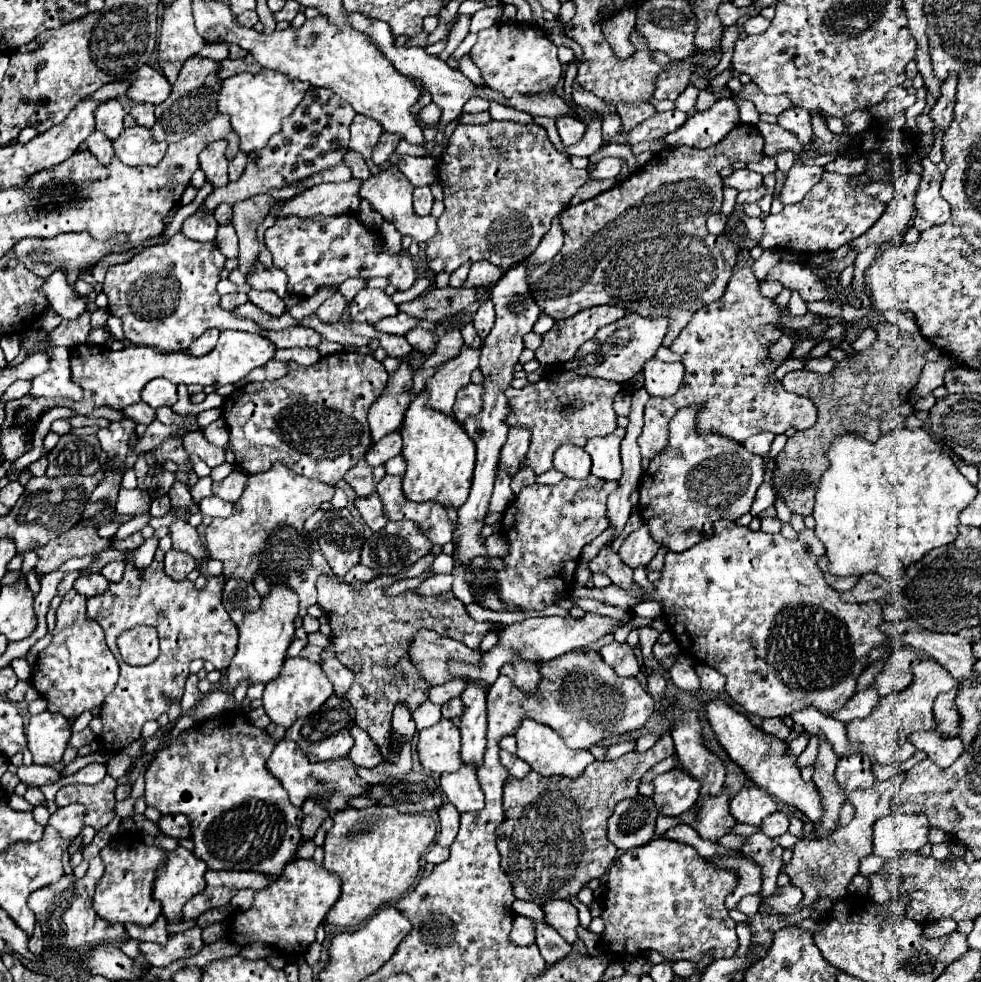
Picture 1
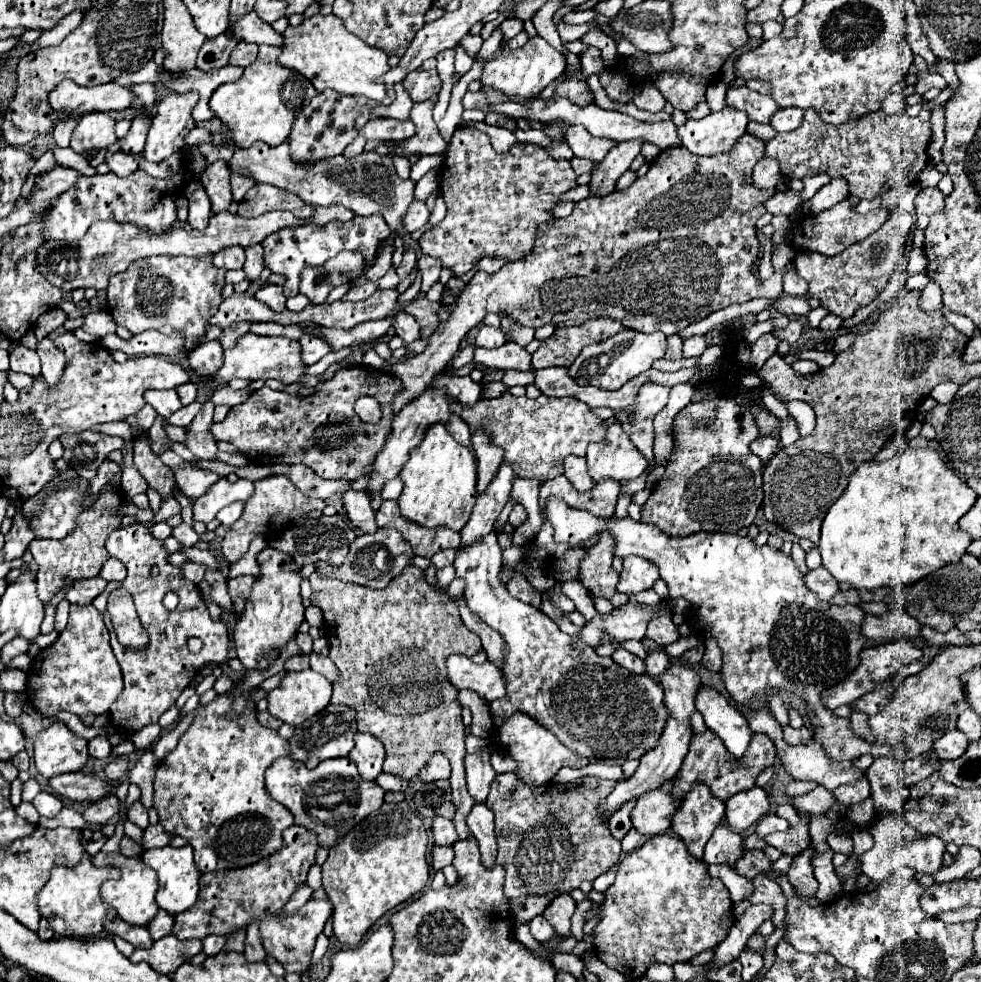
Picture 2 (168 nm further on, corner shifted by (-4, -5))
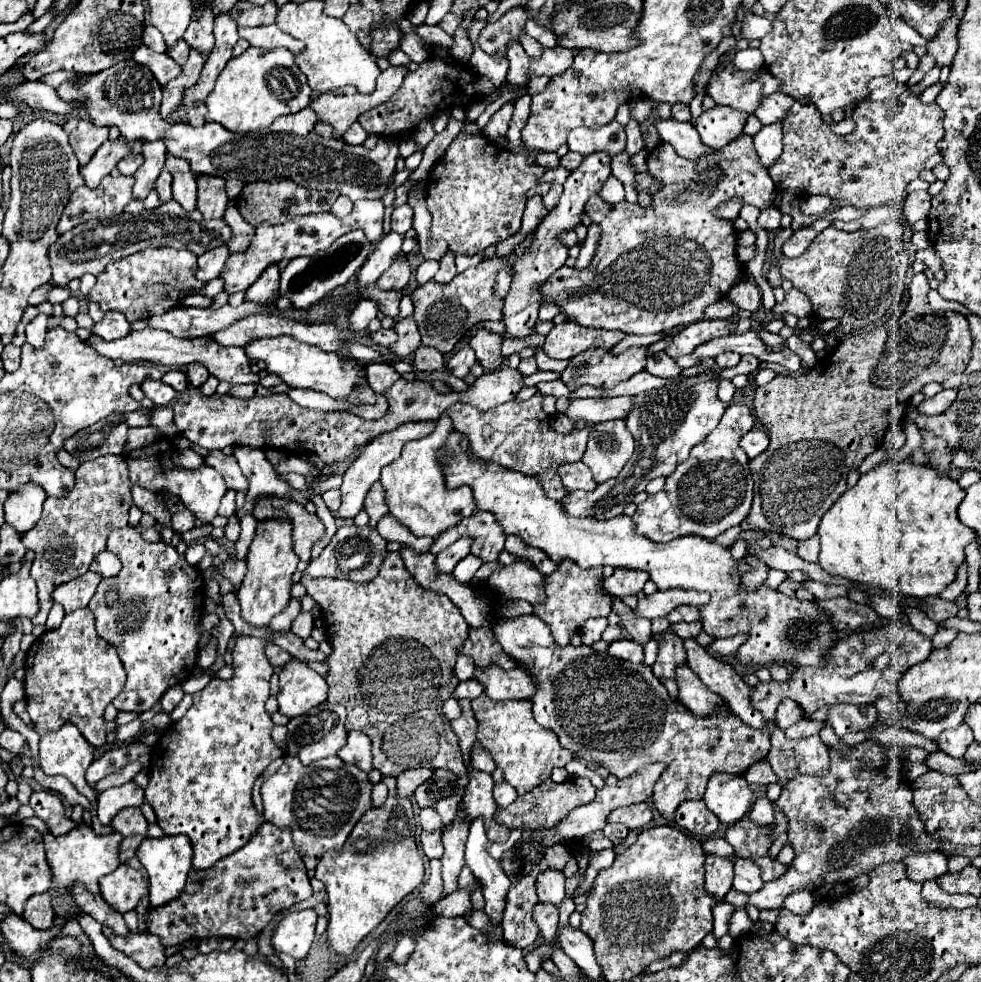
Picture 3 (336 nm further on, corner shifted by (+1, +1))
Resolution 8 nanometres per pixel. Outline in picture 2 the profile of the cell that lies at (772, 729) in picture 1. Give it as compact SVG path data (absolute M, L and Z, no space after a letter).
M783 727L783 739L789 743L789 745L803 745L803 743L809 743L809 729L807 727L801 727L801 729L793 729L793 727Z

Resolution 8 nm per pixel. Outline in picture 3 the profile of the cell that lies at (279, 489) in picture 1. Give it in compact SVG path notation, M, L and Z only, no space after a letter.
M236 447L232 451L232 455L238 461L238 465L240 465L242 473L246 475L246 479L250 481L250 489L248 489L248 495L246 495L246 505L244 505L244 509L240 509L236 513L238 517L242 517L244 513L252 513L252 505L254 505L256 497L262 497L262 495L290 497L292 487L288 483L280 481L274 467L266 461L264 449Z

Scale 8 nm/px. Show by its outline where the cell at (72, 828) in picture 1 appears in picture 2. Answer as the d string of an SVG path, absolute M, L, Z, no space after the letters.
M111 795L111 797L107 797L107 799L103 799L103 801L93 803L91 807L87 807L83 811L83 819L87 823L99 823L99 825L103 825L113 815L117 815L117 811L119 811L119 799L115 795Z

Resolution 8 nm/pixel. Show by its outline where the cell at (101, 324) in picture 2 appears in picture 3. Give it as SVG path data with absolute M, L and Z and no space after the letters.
M108 311L106 317L100 323L94 325L92 333L98 335L98 337L102 337L102 339L106 339L106 341L120 339L120 337L124 337L124 335L130 333L130 323L118 311Z

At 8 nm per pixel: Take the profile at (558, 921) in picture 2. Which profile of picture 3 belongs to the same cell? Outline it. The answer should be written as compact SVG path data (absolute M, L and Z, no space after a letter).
M542 871L536 877L536 891L540 901L552 903L552 905L560 905L564 899L564 873L562 871Z

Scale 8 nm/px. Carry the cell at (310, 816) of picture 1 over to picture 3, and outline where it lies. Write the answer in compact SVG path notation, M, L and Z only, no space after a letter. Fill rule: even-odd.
M264 823L240 851L220 859L220 863L214 863L210 869L192 869L180 899L146 911L146 927L148 933L160 937L164 947L176 947L190 939L206 937L248 941L256 937L278 911L310 897L312 887L304 863L294 849L292 833ZM202 929L206 933L202 933Z

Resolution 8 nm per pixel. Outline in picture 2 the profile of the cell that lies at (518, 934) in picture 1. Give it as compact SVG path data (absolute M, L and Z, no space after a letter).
M543 915L533 917L533 921L531 921L529 925L531 925L531 935L533 935L533 939L537 939L537 941L541 941L541 943L547 943L551 937L555 937L553 927L545 921Z

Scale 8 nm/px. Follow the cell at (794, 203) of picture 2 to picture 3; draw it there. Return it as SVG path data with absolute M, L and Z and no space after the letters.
M768 207L768 209L764 209L764 211L760 213L758 225L760 225L762 229L766 229L766 231L776 231L776 229L780 227L780 217L782 217L782 213L780 213L776 207Z

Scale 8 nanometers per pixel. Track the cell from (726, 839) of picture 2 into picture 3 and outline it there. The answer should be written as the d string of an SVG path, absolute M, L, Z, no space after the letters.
M706 855L704 889L716 899L724 899L724 895L732 889L732 863L728 857Z

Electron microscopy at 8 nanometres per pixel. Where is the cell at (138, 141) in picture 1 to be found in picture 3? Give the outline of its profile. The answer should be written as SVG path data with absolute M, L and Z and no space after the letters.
M164 169L162 171L162 175L158 177L158 181L156 181L156 193L158 193L158 199L162 201L162 203L166 203L166 201L170 201L172 199L172 175Z

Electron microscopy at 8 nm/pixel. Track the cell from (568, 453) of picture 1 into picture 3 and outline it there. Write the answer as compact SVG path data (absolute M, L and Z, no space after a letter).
M576 461L576 463L562 463L558 467L558 475L562 479L562 485L568 489L568 491L574 491L574 489L584 489L584 491L592 491L596 489L596 481L592 479L592 471L588 471L588 467L582 463L582 461Z

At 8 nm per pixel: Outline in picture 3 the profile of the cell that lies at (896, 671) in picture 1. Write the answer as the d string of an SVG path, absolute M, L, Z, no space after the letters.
M832 705L828 709L826 723L834 729L838 737L850 733L850 731L864 731L872 725L876 725L876 709L872 705L856 707L856 705Z

